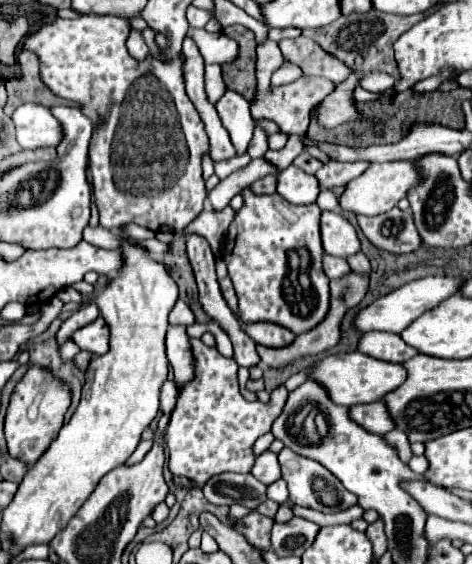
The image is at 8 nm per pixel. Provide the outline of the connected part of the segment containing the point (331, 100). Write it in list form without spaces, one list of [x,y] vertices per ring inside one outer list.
[[[352,74],[346,82],[338,84],[336,90],[324,98],[324,102],[318,104],[318,120],[324,128],[336,128],[344,122],[360,118],[360,112],[356,110],[356,102],[352,96],[352,90],[360,82],[360,78],[362,74]]]

